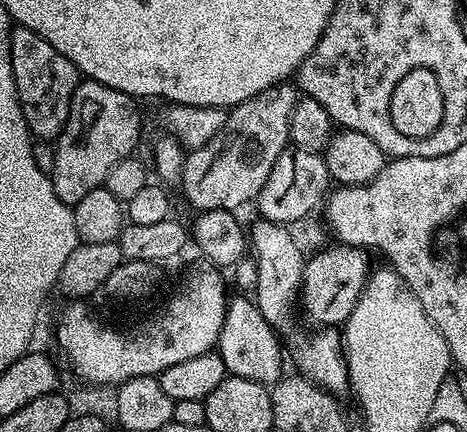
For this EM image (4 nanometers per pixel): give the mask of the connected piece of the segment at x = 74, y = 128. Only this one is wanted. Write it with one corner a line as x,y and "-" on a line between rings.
84,79
76,86
70,103
70,115
60,136
54,141
56,154
50,174
54,191
58,191
58,199
62,199
62,203
76,206
83,197
90,195
90,191
103,186
106,175
110,175
110,167
114,167
114,163
137,152
136,144
140,141
140,113
136,110
136,105
137,102
128,93
118,91
114,87
106,87
97,81

